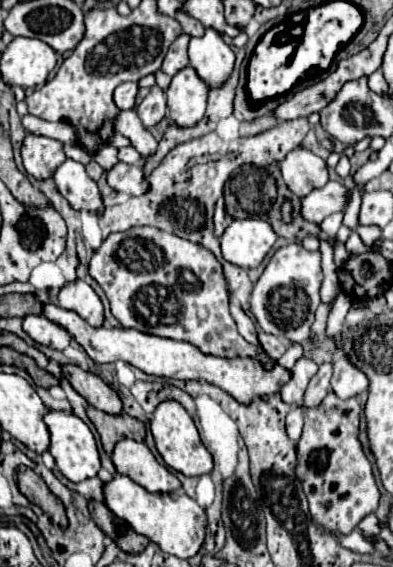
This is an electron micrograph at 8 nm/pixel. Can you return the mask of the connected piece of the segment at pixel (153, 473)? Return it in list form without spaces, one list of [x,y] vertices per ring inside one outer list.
[[[124,438],[114,448],[112,462],[118,474],[130,476],[148,492],[174,492],[182,488],[182,482],[176,478],[176,474],[162,466],[144,442]]]

